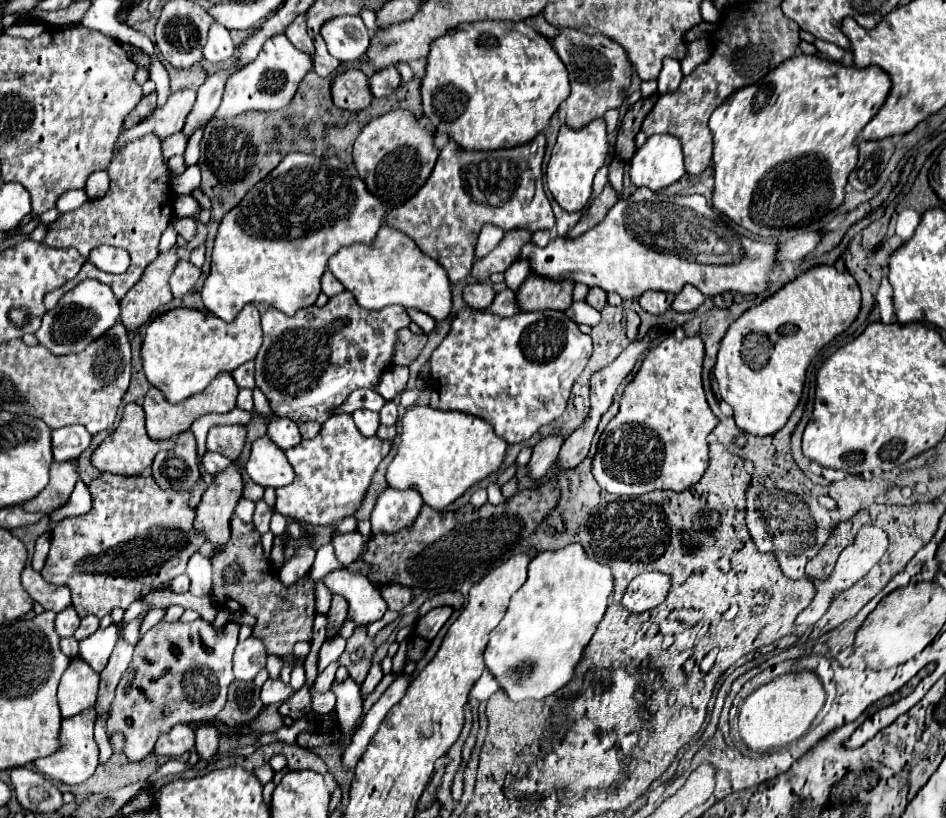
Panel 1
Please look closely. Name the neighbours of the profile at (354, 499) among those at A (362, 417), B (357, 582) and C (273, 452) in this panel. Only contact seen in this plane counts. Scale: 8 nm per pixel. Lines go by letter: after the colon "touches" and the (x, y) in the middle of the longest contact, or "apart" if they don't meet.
A: touches (358, 429)
B: apart
C: touches (292, 468)

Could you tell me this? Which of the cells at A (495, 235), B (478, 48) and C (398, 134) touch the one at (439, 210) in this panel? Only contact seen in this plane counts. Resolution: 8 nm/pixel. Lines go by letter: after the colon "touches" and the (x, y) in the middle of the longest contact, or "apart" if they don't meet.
A: touches (479, 234)
B: touches (492, 149)
C: touches (420, 187)

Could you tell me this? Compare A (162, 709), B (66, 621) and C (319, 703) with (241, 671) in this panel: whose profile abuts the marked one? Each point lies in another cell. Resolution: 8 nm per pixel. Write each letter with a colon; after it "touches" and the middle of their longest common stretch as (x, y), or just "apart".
A: touches (232, 661)
B: apart
C: apart

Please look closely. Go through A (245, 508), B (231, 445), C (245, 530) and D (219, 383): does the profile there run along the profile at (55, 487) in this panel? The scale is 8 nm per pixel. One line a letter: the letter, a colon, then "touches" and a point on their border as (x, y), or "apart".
A: apart
B: apart
C: apart
D: apart

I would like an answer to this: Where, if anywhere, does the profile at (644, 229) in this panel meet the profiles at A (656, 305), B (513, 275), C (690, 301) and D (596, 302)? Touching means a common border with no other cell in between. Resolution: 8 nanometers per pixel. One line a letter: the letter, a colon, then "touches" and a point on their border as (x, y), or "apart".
A: touches (656, 290)
B: touches (526, 261)
C: touches (695, 287)
D: touches (600, 288)

